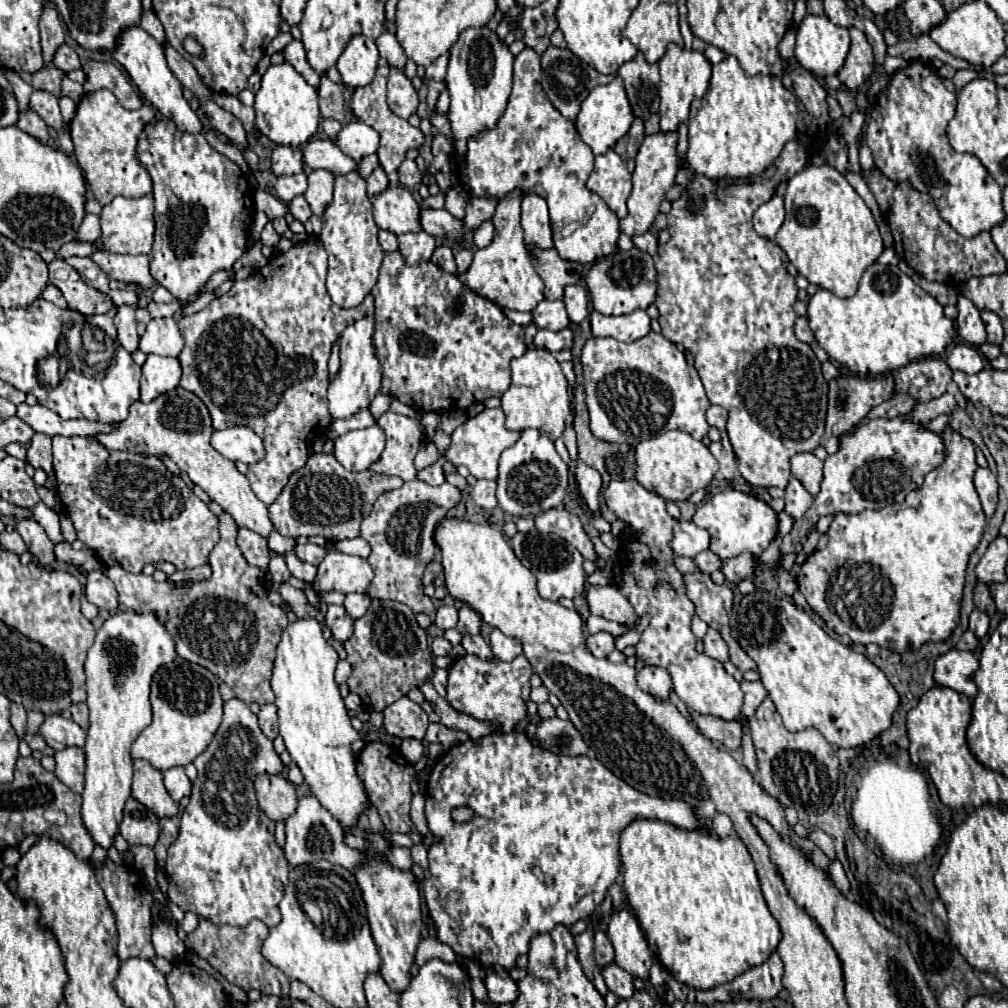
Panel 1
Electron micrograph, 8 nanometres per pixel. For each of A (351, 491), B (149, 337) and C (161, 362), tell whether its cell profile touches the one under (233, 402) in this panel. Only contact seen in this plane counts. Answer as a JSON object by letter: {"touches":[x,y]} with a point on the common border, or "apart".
{"A":{"touches":[287,480]},"B":{"touches":[182,336]},"C":{"touches":[181,371]}}

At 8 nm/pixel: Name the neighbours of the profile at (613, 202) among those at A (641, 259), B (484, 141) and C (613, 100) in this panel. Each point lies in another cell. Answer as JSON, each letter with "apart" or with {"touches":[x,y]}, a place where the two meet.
{"A":"apart","B":{"touches":[597,193]},"C":{"touches":[603,153]}}

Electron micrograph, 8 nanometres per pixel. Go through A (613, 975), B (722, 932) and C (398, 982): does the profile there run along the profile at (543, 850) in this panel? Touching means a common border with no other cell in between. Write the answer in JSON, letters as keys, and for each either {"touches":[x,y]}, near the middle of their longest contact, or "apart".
{"A":"apart","B":{"touches":[648,819]},"C":{"touches":[422,895]}}

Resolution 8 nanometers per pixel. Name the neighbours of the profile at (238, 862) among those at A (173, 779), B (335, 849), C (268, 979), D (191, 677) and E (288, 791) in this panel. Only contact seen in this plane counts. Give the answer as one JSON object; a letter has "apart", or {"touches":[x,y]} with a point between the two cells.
{"A":{"touches":[191,788]},"B":{"touches":[286,858]},"C":{"touches":[235,925]},"D":{"touches":[212,734]},"E":{"touches":[257,780]}}

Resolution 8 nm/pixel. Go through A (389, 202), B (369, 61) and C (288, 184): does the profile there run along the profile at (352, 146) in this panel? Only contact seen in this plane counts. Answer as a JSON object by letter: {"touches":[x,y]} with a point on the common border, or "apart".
{"A":"apart","B":"apart","C":"apart"}

